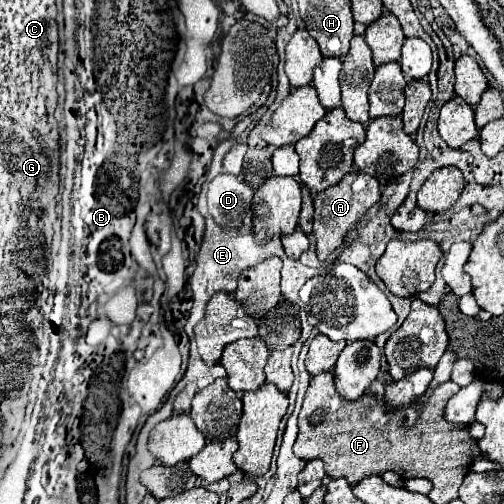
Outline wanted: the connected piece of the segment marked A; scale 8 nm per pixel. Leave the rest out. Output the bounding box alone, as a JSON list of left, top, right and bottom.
[314,170,380,260]

